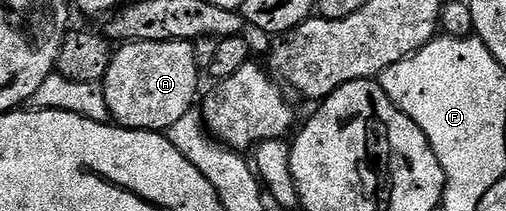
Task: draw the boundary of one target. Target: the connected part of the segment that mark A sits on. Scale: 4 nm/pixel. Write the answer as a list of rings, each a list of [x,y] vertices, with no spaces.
[[[170,40],[169,42],[124,43],[114,49],[109,70],[102,80],[105,106],[109,106],[111,120],[120,128],[131,128],[135,132],[166,133],[185,114],[195,107],[195,95],[199,92],[201,71],[194,56],[194,43],[190,40]]]

